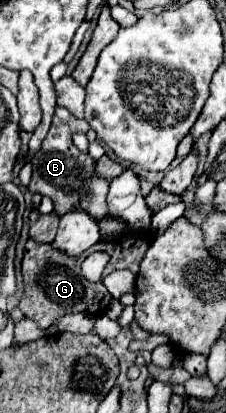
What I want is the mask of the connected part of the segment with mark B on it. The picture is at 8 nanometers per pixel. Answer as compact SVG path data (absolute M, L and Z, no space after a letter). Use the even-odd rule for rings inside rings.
M56 107L52 127L50 127L46 139L42 141L40 151L32 159L34 173L32 173L32 181L30 181L30 191L48 195L54 201L54 211L58 215L68 213L68 209L80 207L80 209L88 209L88 213L92 213L100 221L108 213L108 209L106 209L108 181L94 173L96 161L88 153L78 151L72 143L74 133L86 133L88 129L90 129L90 125L84 119L74 117L64 107Z

